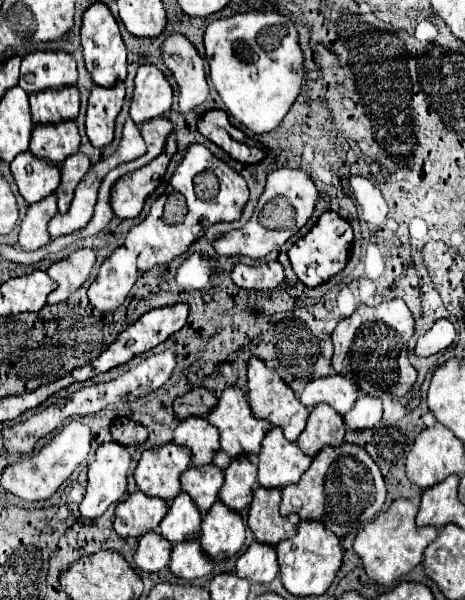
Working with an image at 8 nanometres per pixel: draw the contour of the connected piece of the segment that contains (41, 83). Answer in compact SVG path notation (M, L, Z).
M30 52L22 58L20 86L28 94L74 86L76 80L76 60L66 52Z

